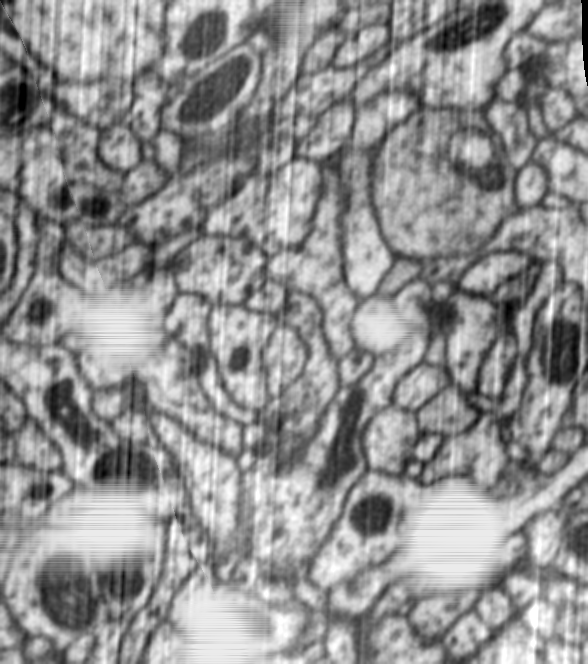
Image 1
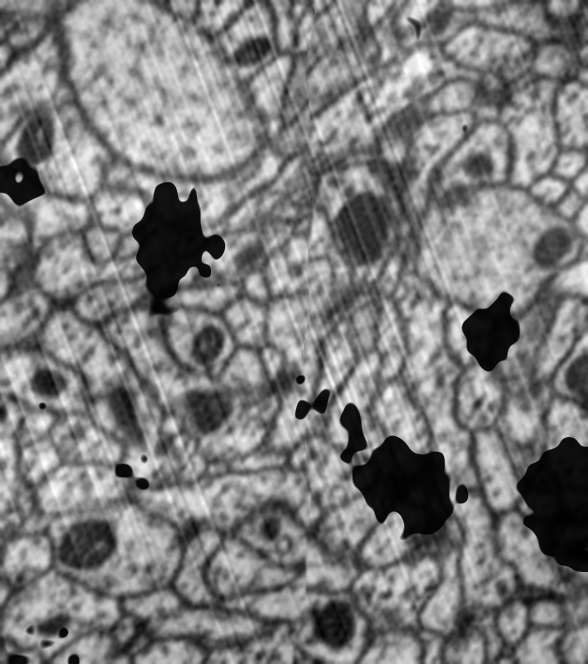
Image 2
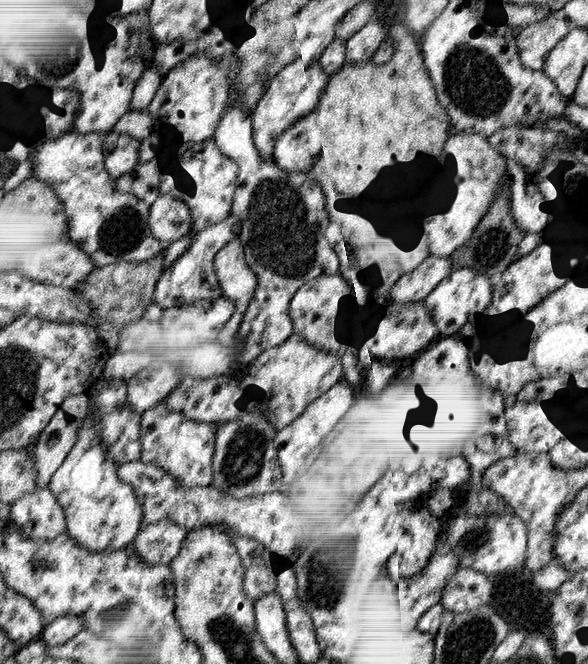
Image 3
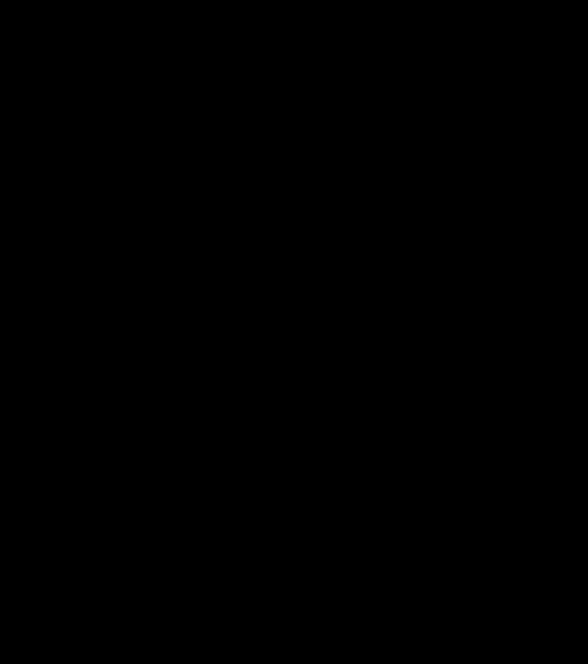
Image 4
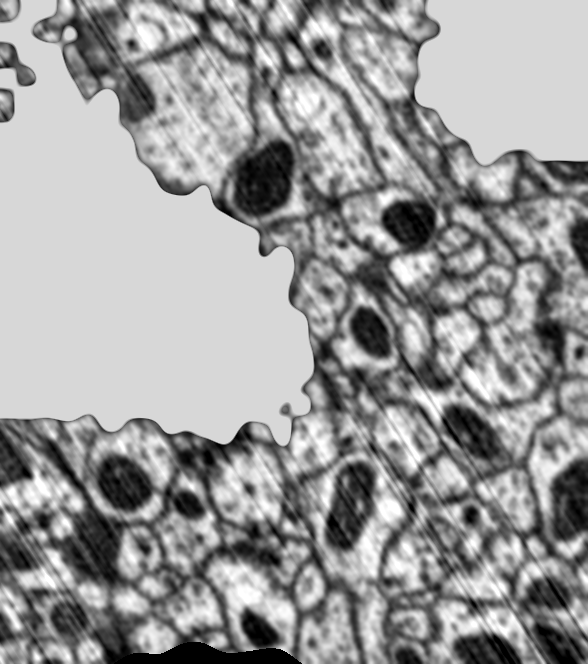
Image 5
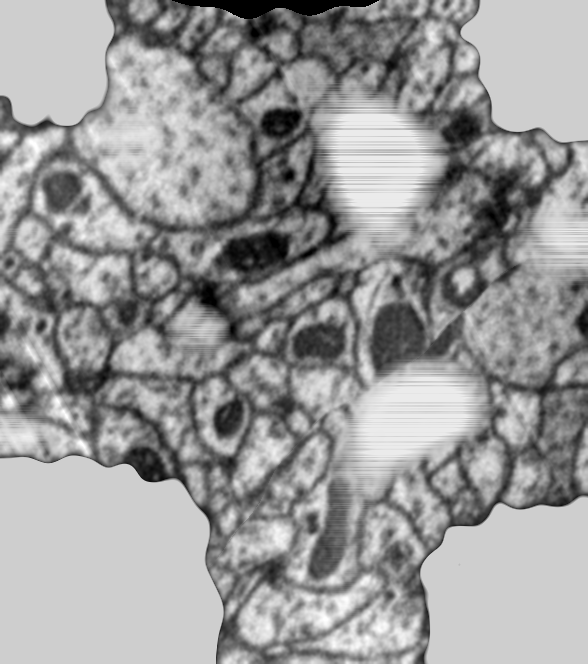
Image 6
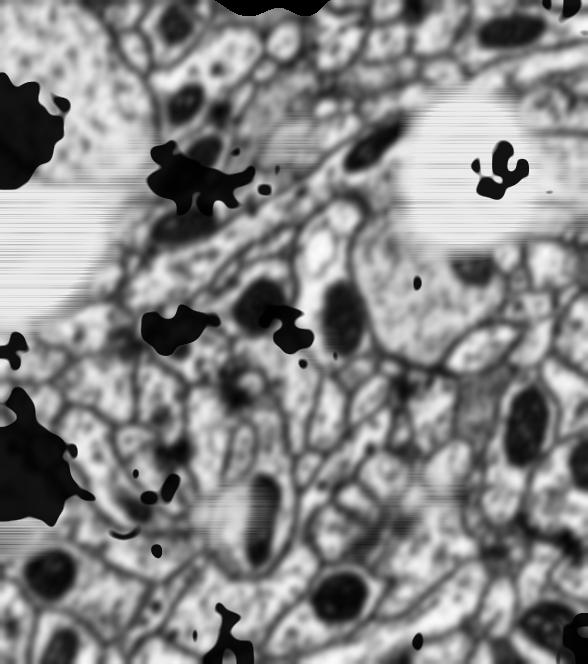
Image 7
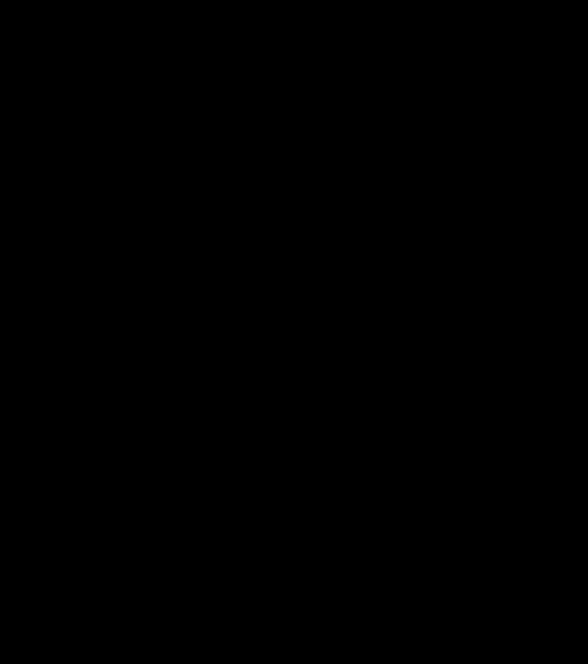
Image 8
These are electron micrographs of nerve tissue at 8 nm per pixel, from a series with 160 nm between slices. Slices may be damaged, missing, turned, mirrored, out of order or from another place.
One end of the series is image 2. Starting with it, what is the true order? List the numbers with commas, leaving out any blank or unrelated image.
2, 6, 7, 1, 5, 3

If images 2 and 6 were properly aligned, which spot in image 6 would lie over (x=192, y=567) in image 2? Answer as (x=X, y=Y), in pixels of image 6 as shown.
(x=240, y=608)

